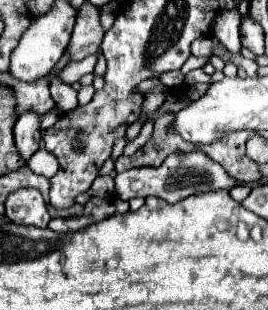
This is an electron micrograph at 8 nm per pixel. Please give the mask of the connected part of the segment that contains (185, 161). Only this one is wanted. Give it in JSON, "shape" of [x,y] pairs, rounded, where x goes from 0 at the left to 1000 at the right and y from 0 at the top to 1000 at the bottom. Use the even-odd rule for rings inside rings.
{"shape":[[[701,490],[701,497],[634,497],[597,542],[500,542],[440,561],[433,574],[433,626],[455,645],[485,645],[507,632],[552,639],[582,632],[619,645],[627,658],[657,658],[679,639],[731,626],[731,619],[776,619],[776,613],[858,613],[888,587],[851,568],[851,555],[806,529],[799,516],[776,516],[761,490]]]}

